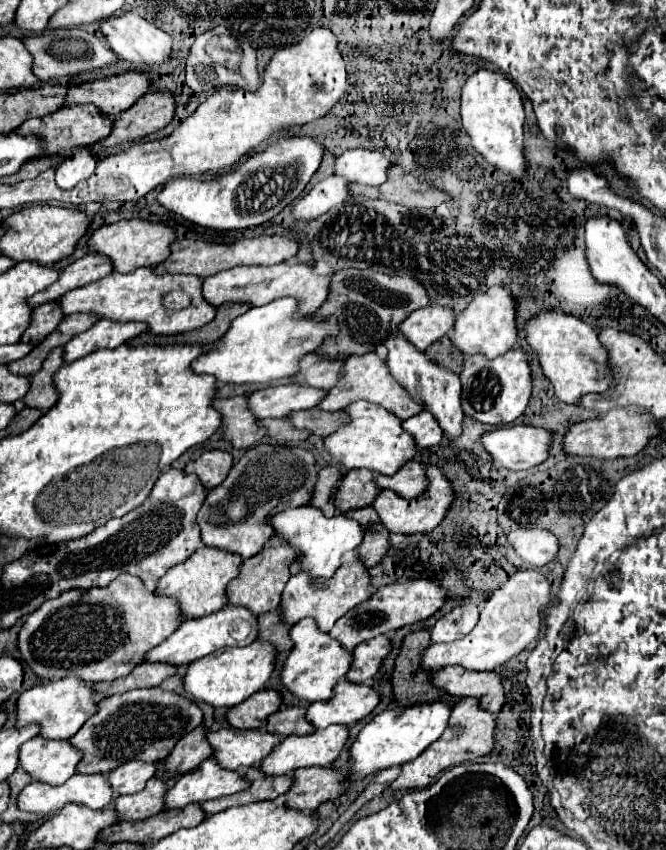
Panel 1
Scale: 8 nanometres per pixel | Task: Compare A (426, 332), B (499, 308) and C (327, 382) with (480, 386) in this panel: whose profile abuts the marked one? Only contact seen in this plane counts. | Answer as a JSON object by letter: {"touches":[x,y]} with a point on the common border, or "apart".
{"A":"apart","B":{"touches":[490,358]},"C":"apart"}

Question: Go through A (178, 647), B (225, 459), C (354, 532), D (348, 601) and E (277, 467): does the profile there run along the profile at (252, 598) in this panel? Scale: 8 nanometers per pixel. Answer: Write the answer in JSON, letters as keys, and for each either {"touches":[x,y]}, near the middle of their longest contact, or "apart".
{"A":{"touches":[243,607]},"B":"apart","C":{"touches":[293,550]},"D":{"touches":[282,591]},"E":{"touches":[254,554]}}

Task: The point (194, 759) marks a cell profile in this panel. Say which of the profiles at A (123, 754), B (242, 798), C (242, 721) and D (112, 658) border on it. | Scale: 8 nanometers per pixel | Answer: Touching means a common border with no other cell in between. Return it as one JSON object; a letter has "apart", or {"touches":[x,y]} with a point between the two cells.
{"A":{"touches":[180,738]},"B":"apart","C":"apart","D":"apart"}

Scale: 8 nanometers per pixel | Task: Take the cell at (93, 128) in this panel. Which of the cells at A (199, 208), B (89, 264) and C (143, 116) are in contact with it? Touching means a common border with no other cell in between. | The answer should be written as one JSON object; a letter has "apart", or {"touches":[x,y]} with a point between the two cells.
{"A":"apart","B":"apart","C":{"touches":[105,137]}}

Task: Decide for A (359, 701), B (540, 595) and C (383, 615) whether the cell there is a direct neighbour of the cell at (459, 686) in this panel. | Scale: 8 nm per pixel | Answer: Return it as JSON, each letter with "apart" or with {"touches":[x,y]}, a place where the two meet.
{"A":"apart","B":{"touches":[464,669]},"C":"apart"}

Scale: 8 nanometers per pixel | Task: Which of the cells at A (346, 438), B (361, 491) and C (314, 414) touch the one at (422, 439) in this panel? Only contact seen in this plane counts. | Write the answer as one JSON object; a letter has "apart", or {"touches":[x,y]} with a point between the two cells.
{"A":{"touches":[410,435]},"B":"apart","C":"apart"}

